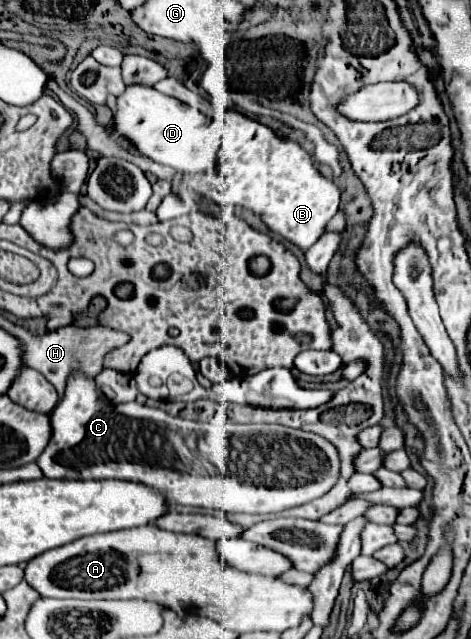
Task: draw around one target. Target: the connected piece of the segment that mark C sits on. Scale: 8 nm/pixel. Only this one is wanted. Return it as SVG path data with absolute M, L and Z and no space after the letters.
M79 372L71 374L65 396L51 414L51 426L53 426L51 442L37 458L37 466L47 478L141 482L157 490L169 504L215 508L227 514L231 512L271 514L271 512L281 512L287 508L301 506L303 502L311 502L323 496L329 488L333 488L339 474L337 450L317 434L293 430L281 424L225 424L225 426L233 426L233 450L237 452L237 458L231 458L227 468L229 474L213 476L201 466L195 454L191 452L181 454L181 450L177 450L171 444L169 430L177 430L181 426L181 420L165 414L159 408L151 408L137 402L129 402L121 406L107 404L103 398L99 398L99 390L93 378L87 378Z

